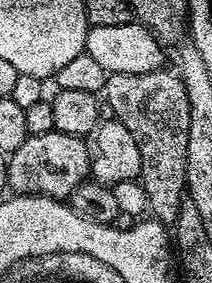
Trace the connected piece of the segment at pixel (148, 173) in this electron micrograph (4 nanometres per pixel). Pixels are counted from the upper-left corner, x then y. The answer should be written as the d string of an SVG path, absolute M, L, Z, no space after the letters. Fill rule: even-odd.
M158 70L147 74L110 74L105 83L104 103L123 126L127 126L139 146L142 170L139 185L154 217L166 226L173 226L180 206L187 199L187 138L189 137L189 103L180 76L172 71Z

